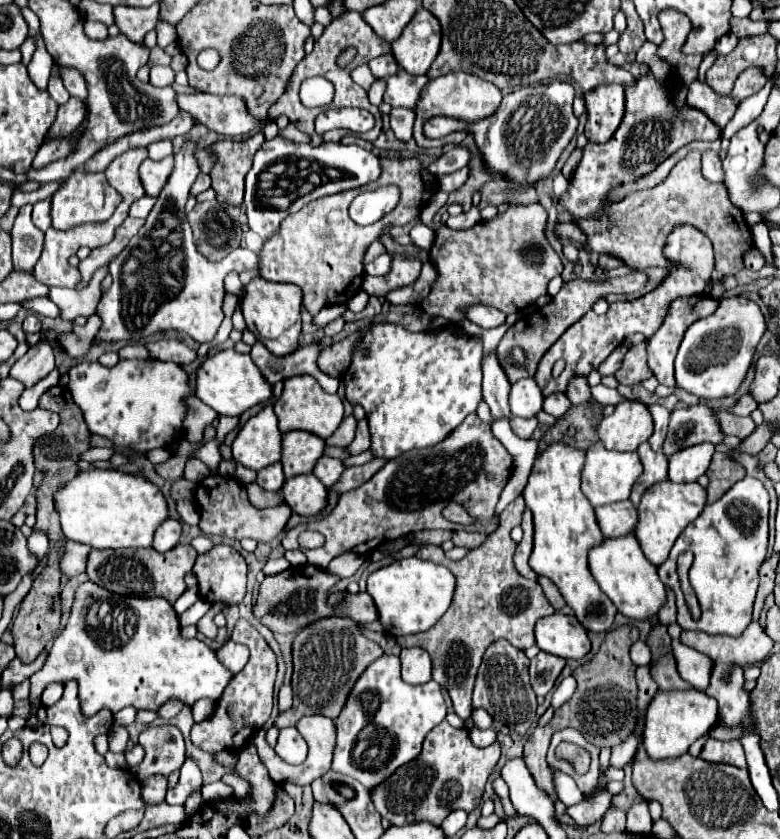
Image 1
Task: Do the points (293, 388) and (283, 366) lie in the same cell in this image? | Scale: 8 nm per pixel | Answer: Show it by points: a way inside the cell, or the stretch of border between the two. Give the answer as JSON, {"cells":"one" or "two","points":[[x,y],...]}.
{"cells":"two","points":[[284,380],[288,377],[292,377],[292,375],[310,374],[312,375],[312,377],[315,377],[318,380],[318,383],[328,393],[336,394]]}

